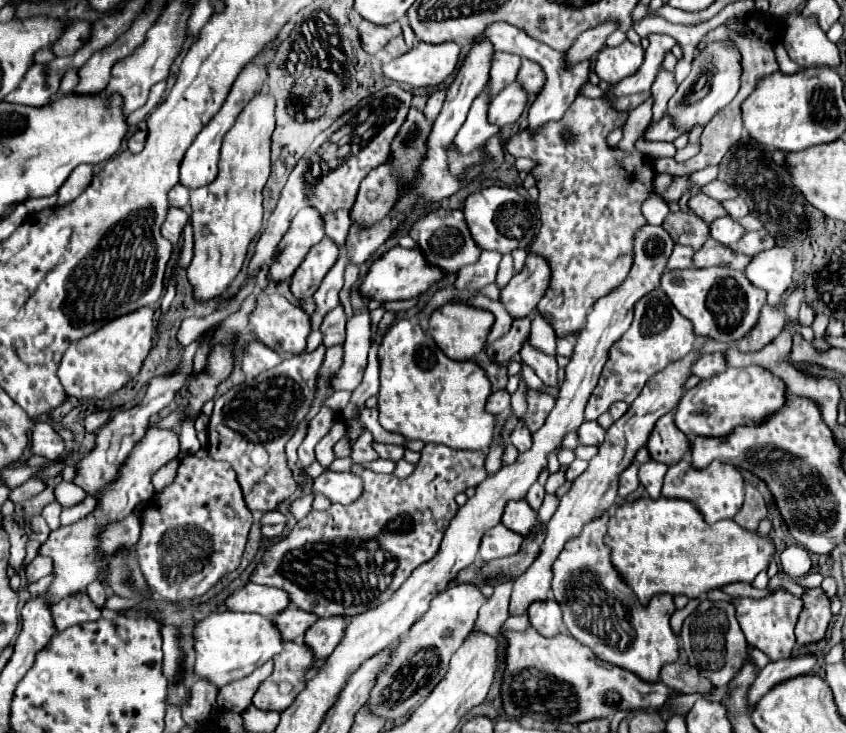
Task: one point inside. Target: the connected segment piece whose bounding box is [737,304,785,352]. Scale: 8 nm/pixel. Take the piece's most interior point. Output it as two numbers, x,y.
771,324

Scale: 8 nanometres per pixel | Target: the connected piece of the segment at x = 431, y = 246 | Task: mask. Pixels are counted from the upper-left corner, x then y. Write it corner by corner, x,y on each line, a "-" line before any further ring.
439,208
439,210
433,210
433,212
425,214
413,224
413,228
409,230
409,236
425,252
425,258
433,266
437,266
445,272
459,272
463,266
475,264
479,260
479,254
481,254
481,248
477,248
461,210
443,210
443,208

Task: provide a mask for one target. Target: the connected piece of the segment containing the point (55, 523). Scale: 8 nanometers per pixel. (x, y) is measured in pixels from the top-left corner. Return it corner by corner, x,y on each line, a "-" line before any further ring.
51,502
51,504
45,506
45,510
43,510
41,516
47,520
47,524
49,524
51,530
57,530
59,528
59,514
61,514
59,502

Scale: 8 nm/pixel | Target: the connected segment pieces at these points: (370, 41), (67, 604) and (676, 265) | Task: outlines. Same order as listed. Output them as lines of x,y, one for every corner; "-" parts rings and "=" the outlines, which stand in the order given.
363,20
359,26
359,34
361,34
361,42
363,42
363,50
369,54
375,54
379,50
383,50
387,46
387,42
391,38
397,38
403,34
401,24
389,24
389,26
377,26
373,22
=
85,592
71,594
59,600
57,604
53,604
53,620
55,620
57,630
65,630
69,626
89,622
91,618
99,620
99,616
101,616
99,608
89,600
=
679,244
673,248
673,254
667,260
669,270
683,270
689,268
693,262
693,250
691,248
681,248

